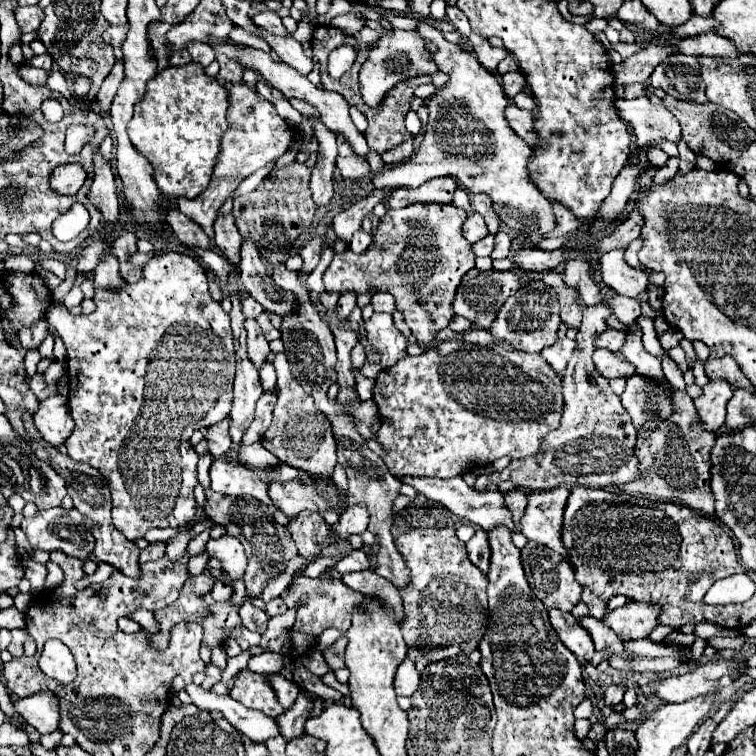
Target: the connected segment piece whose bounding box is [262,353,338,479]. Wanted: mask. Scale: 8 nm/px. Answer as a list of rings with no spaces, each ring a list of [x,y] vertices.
[[[270,353],[268,361],[276,369],[280,393],[272,415],[272,425],[262,437],[262,445],[272,455],[276,455],[284,465],[306,471],[314,479],[330,479],[338,459],[336,459],[336,439],[328,417],[316,409],[312,395],[306,393],[302,385],[290,375],[290,363],[284,353]]]

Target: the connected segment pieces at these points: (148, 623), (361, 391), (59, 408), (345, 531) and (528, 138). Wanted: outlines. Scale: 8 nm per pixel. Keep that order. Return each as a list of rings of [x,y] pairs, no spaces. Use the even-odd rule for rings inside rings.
[[[137,610],[128,617],[151,633],[157,633],[160,630],[159,623],[156,621],[154,613],[149,610]]]
[[[352,369],[356,381],[356,391],[362,401],[373,398],[374,379],[366,378],[358,369]]]
[[[52,395],[46,401],[42,401],[38,413],[34,415],[34,425],[48,445],[56,449],[64,445],[70,433],[74,431],[74,421],[70,417],[68,399],[60,395]]]
[[[362,505],[348,507],[336,525],[332,525],[332,531],[338,539],[346,539],[350,535],[360,535],[368,527],[368,511]]]
[[[510,103],[506,107],[506,119],[510,121],[510,127],[528,143],[528,145],[538,145],[538,133],[534,133],[534,115],[530,111],[524,111]]]

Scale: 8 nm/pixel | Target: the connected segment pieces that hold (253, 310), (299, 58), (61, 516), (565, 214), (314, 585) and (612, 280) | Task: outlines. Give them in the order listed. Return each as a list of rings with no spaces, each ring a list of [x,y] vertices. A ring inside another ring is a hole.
[[[246,297],[244,301],[242,301],[242,307],[244,307],[244,315],[246,317],[258,317],[264,309],[262,309],[262,305],[258,303],[258,301],[254,301],[252,297]]]
[[[260,29],[260,37],[278,53],[278,57],[280,57],[284,63],[292,65],[294,69],[298,69],[298,71],[304,73],[304,75],[312,71],[312,61],[304,55],[302,45],[300,45],[294,37],[290,37],[290,35],[280,37],[280,35],[268,33],[266,29]]]
[[[46,509],[40,511],[36,517],[32,519],[24,519],[22,521],[22,531],[28,535],[30,543],[34,549],[42,549],[42,551],[62,551],[70,557],[78,557],[80,561],[86,561],[92,557],[94,551],[94,535],[90,533],[90,527],[86,525],[86,519],[82,517],[82,513],[78,513],[78,509]]]
[[[552,203],[552,205],[554,205],[554,215],[556,215],[558,227],[554,229],[554,233],[550,233],[550,237],[560,237],[560,235],[566,235],[580,227],[578,217],[574,217],[574,213],[570,213],[564,205],[560,205],[560,203]]]
[[[298,577],[294,579],[294,583],[286,589],[286,593],[282,595],[282,601],[288,609],[296,609],[296,623],[292,625],[294,631],[302,631],[306,635],[310,635],[310,639],[318,639],[320,633],[328,627],[334,627],[342,633],[346,633],[350,629],[350,621],[352,621],[352,613],[354,609],[358,609],[364,603],[364,595],[346,587],[342,581],[338,579],[310,579],[310,577]]]
[[[624,247],[616,251],[608,251],[602,255],[600,265],[602,265],[602,279],[604,283],[614,289],[618,295],[626,297],[638,297],[648,287],[648,277],[644,271],[630,267],[624,261]]]

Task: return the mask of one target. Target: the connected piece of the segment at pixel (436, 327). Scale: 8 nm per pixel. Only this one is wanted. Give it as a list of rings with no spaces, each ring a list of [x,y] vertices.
[[[412,203],[404,209],[388,209],[372,235],[372,245],[366,253],[354,255],[346,249],[334,255],[324,273],[326,291],[366,293],[376,287],[392,293],[396,309],[404,315],[412,335],[420,345],[428,347],[436,333],[448,327],[454,319],[454,311],[450,309],[454,293],[462,277],[474,269],[476,255],[462,235],[466,217],[468,213],[452,203]]]

